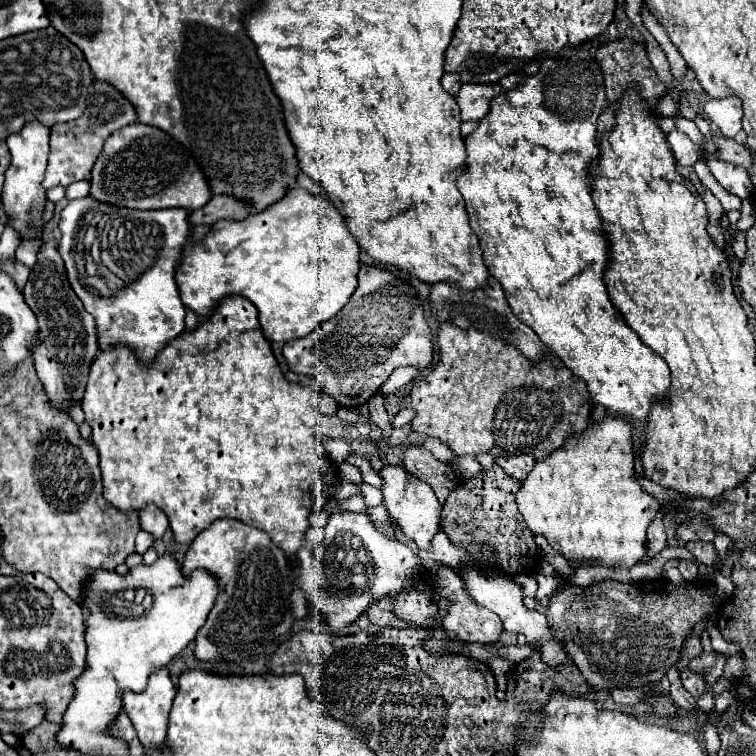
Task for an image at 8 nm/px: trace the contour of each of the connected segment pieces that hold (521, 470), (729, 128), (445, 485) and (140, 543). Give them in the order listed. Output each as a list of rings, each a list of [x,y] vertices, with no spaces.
[[[527,453],[527,455],[515,455],[515,457],[497,457],[495,463],[497,463],[509,477],[513,477],[513,479],[517,479],[517,481],[523,481],[523,479],[529,475],[531,467],[535,465],[535,457],[529,455],[529,453]]]
[[[725,97],[725,99],[709,99],[703,107],[705,115],[719,127],[719,131],[725,137],[735,137],[741,129],[741,117],[743,117],[743,107],[741,101],[735,97]]]
[[[409,447],[403,453],[403,467],[407,471],[411,471],[411,475],[429,483],[441,503],[445,503],[449,491],[457,485],[456,476],[451,471],[452,468],[445,463],[441,463],[441,461],[437,461],[423,447]]]
[[[139,531],[139,535],[137,535],[137,539],[135,539],[135,545],[137,545],[137,553],[145,553],[151,545],[153,545],[153,541],[155,541],[155,537],[151,535],[151,533],[147,533],[147,531]]]

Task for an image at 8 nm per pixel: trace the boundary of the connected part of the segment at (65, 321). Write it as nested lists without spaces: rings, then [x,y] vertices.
[[[47,241],[39,249],[37,263],[31,269],[23,295],[39,323],[39,339],[35,343],[33,355],[37,375],[53,405],[65,409],[63,401],[67,401],[69,397],[81,401],[83,389],[87,385],[89,367],[95,353],[99,351],[99,343],[95,335],[93,315],[85,311],[81,299],[75,295],[75,291],[67,281],[57,241]]]

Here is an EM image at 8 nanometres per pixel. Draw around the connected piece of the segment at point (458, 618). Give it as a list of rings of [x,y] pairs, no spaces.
[[[441,567],[435,575],[435,591],[445,591],[445,597],[451,601],[451,609],[447,615],[441,617],[441,627],[445,631],[445,639],[447,641],[459,641],[463,645],[469,643],[495,643],[503,633],[503,625],[501,619],[493,611],[477,605],[463,587],[463,579],[459,579],[459,575],[455,575],[455,569],[447,569]]]

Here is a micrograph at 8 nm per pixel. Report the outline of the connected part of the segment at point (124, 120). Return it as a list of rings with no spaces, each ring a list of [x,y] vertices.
[[[95,79],[89,87],[89,97],[87,97],[87,107],[83,111],[83,117],[73,119],[69,123],[55,123],[53,133],[51,133],[51,153],[49,153],[49,163],[47,163],[47,171],[45,171],[45,179],[41,183],[43,189],[51,189],[57,185],[71,185],[75,181],[81,181],[85,177],[89,177],[91,167],[95,163],[95,159],[99,157],[105,139],[125,127],[137,121],[135,115],[135,107],[131,105],[131,101],[127,101],[123,97],[121,91],[117,91],[115,87],[111,87],[107,81],[99,81]]]

